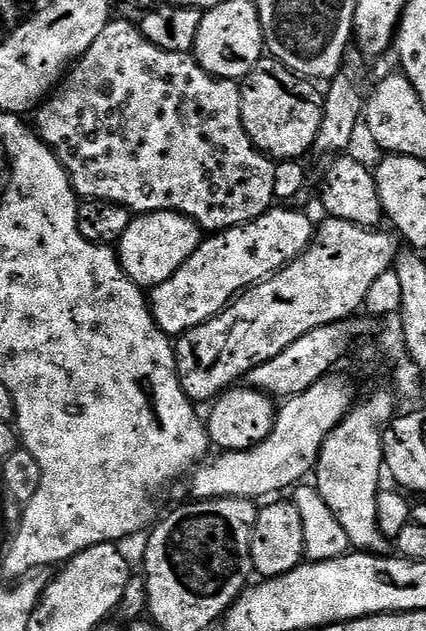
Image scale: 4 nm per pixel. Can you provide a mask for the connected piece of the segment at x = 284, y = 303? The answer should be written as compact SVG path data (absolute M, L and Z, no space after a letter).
M327 218L324 221L323 225L320 223L316 227L315 234L311 237L311 247L296 260L289 262L270 280L254 284L235 297L214 318L206 320L201 326L189 330L174 341L175 369L179 371L181 386L192 402L214 401L236 382L242 381L249 370L261 366L261 362L269 362L269 358L277 358L277 354L281 354L285 346L293 346L293 342L309 334L309 330L317 330L317 326L338 320L352 319L362 309L365 294L369 294L374 280L381 274L392 271L397 245L396 237L390 231L387 233L384 230L362 228L344 220Z

